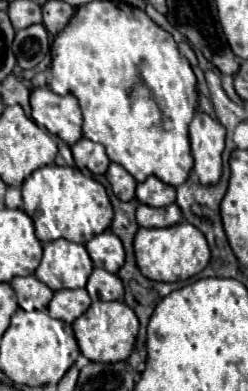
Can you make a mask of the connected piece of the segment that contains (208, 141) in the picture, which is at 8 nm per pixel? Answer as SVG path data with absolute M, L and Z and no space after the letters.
M198 111L190 123L194 173L202 185L216 185L220 179L224 135L224 127L202 111Z

